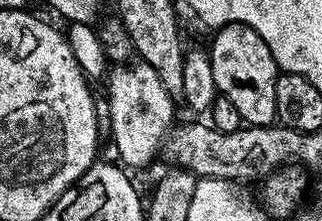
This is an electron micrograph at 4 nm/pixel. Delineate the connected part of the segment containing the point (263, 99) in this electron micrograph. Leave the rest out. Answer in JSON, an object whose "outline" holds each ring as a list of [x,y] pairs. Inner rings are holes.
{"outline":[[[225,24],[215,33],[210,59],[219,95],[230,98],[248,126],[272,126],[277,123],[274,86],[278,69],[276,59],[262,38],[245,24]]]}

